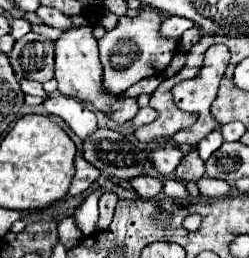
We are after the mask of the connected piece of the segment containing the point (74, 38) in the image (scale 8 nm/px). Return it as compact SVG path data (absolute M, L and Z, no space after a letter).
M90 26L66 30L62 34L62 38L56 40L56 80L58 80L58 90L64 96L72 96L72 98L94 104L96 110L100 110L102 114L112 118L116 124L132 120L132 116L138 112L136 98L122 96L122 94L114 96L114 94L108 94L104 90L104 86L102 86L102 64L98 60L98 42L92 36Z

